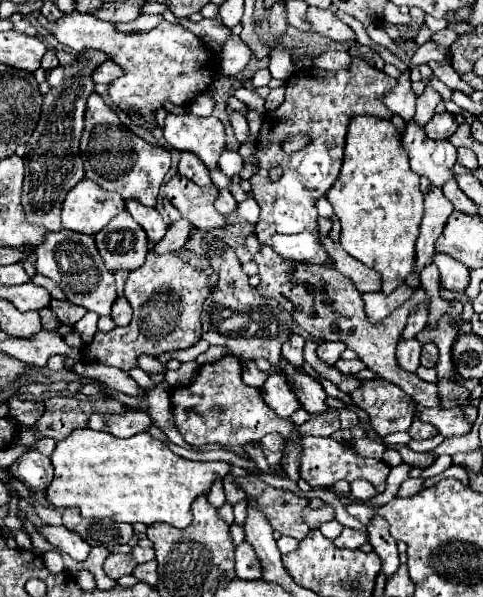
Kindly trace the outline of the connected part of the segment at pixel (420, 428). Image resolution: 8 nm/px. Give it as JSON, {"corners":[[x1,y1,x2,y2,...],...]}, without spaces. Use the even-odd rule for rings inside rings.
{"corners":[[414,420,408,432,414,440,428,440,428,438,434,438,438,434,438,430,432,424,426,424,426,422,420,422,420,420]]}

